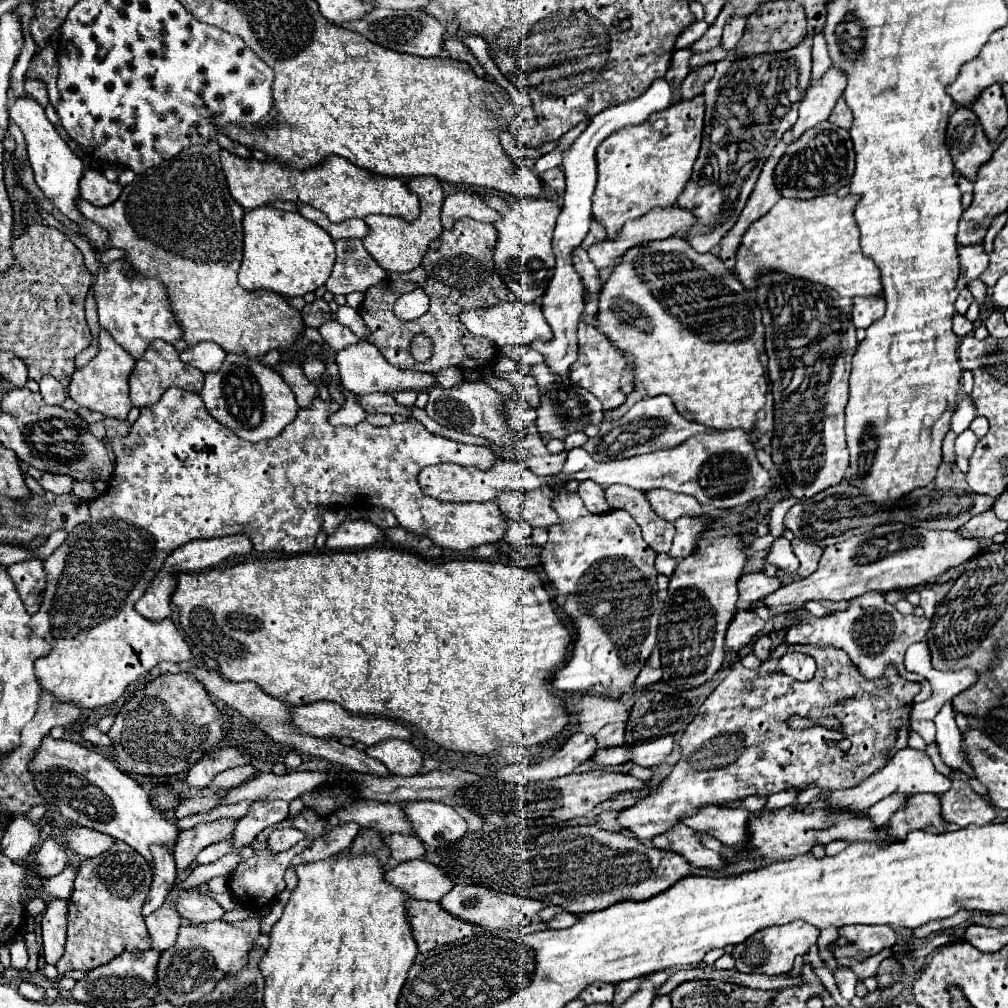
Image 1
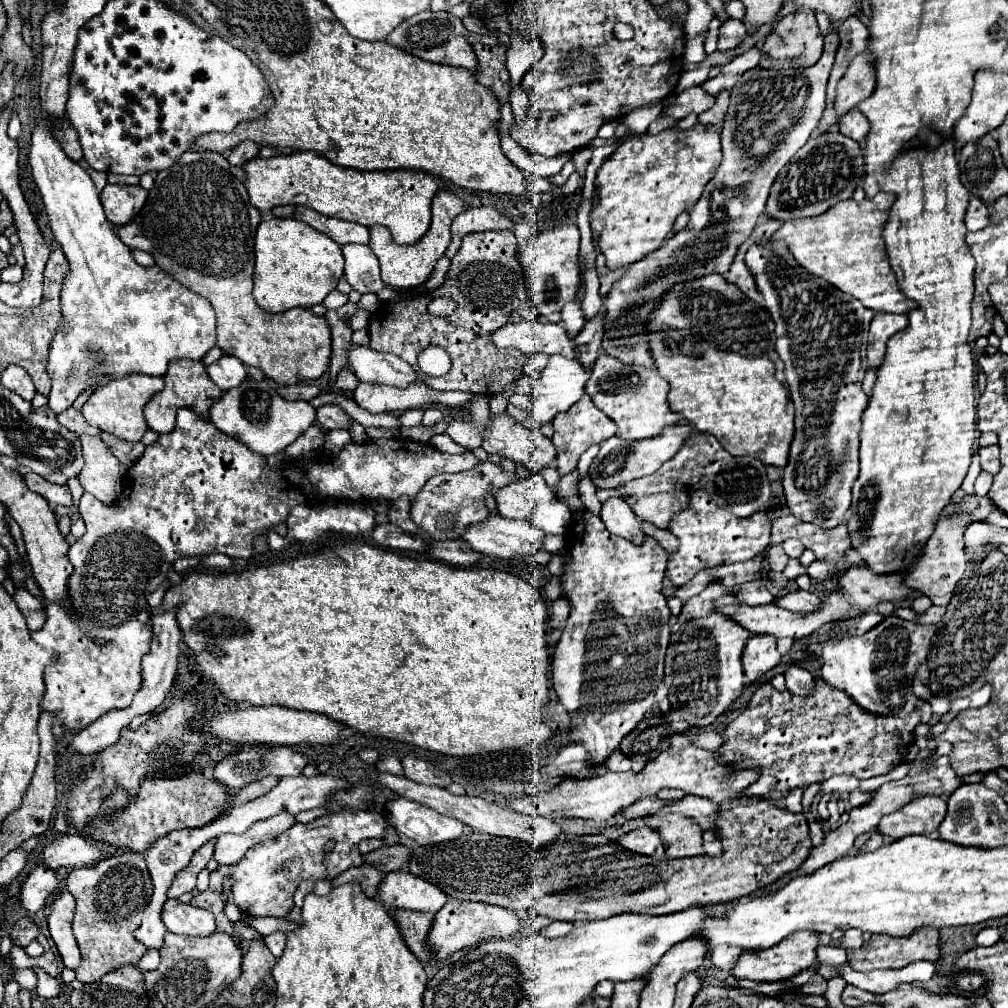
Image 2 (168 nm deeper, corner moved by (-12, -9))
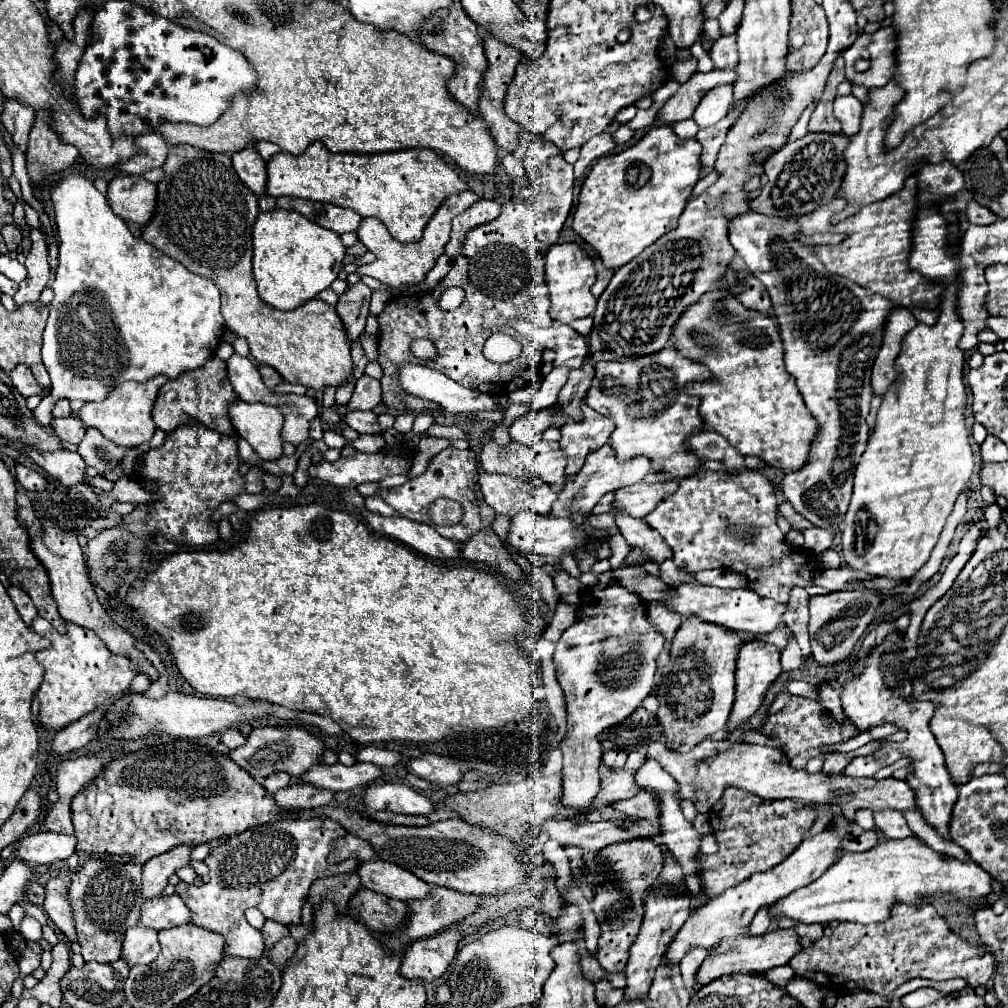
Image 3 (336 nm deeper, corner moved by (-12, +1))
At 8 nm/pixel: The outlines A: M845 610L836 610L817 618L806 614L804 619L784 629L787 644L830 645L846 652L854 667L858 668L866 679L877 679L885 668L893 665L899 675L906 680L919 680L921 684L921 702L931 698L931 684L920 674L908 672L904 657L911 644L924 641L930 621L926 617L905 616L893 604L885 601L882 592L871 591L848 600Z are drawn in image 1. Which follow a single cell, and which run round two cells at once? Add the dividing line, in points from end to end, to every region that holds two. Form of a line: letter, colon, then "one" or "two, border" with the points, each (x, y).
A: one

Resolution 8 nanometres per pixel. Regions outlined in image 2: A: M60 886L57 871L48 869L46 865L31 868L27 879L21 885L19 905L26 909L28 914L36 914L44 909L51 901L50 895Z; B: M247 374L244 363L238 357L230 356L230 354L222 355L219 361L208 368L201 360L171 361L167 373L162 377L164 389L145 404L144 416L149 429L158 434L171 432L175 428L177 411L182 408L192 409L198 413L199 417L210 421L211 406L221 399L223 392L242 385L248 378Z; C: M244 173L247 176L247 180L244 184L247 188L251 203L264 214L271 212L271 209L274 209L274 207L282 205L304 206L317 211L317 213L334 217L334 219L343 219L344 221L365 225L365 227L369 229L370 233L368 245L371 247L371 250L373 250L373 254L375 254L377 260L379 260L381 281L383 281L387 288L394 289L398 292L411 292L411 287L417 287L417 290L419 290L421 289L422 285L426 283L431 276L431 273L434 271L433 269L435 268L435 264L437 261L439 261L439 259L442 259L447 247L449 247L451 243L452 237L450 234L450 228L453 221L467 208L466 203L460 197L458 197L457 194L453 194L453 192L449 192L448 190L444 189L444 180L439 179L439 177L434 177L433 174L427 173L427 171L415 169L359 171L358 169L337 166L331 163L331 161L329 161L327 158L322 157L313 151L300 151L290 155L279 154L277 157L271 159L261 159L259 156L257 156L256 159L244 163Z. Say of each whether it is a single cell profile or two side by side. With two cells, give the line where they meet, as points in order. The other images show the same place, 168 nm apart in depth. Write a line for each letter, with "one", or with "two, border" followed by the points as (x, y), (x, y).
A: one
B: two, border (208, 368), (208, 376), (224, 391)
C: two, border (444, 189), (430, 201), (430, 224), (415, 242), (397, 242), (382, 224), (368, 228)

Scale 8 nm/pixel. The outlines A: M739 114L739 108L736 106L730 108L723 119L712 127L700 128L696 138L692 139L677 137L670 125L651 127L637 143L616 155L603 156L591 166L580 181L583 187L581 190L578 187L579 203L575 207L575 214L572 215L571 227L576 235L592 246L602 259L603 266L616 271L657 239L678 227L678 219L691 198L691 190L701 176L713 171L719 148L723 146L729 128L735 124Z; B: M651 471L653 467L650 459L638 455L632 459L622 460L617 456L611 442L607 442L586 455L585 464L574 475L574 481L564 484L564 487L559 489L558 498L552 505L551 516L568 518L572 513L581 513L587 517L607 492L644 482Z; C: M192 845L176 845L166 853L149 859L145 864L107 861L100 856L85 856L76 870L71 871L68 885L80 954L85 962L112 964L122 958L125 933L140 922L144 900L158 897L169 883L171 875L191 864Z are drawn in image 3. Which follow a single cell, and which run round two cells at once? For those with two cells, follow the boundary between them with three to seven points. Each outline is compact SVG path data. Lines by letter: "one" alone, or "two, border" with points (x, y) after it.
A: two, border (696, 137), (701, 147), (699, 157), (703, 174)
B: one
C: two, border (143, 864), (141, 867), (140, 892), (144, 899)

